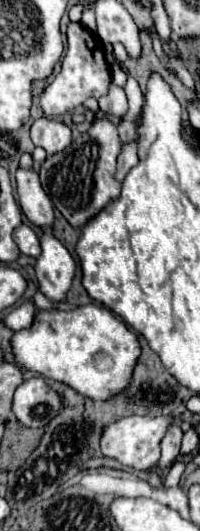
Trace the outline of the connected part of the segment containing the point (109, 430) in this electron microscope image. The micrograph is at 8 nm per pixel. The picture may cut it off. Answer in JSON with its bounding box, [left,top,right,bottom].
[99,416,173,470]

